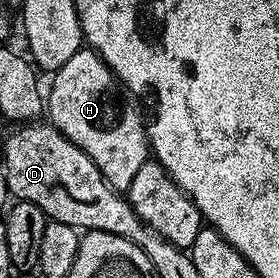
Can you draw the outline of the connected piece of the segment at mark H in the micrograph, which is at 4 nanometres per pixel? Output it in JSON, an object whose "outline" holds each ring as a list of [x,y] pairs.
{"outline":[[[82,47],[77,50],[77,54],[73,54],[73,58],[69,58],[69,62],[65,62],[65,66],[61,66],[50,77],[51,89],[46,89],[45,92],[45,116],[51,125],[57,129],[65,138],[69,138],[69,142],[73,142],[81,150],[85,150],[85,154],[89,154],[89,158],[93,158],[93,162],[97,166],[97,170],[101,170],[101,174],[107,179],[107,183],[116,190],[126,190],[129,182],[133,182],[133,174],[137,174],[137,170],[141,170],[141,166],[147,159],[149,159],[149,145],[147,142],[147,124],[145,123],[145,112],[141,107],[138,99],[132,98],[126,91],[121,90],[121,85],[113,75],[110,68],[102,60],[98,54],[95,53],[94,48]]]}

